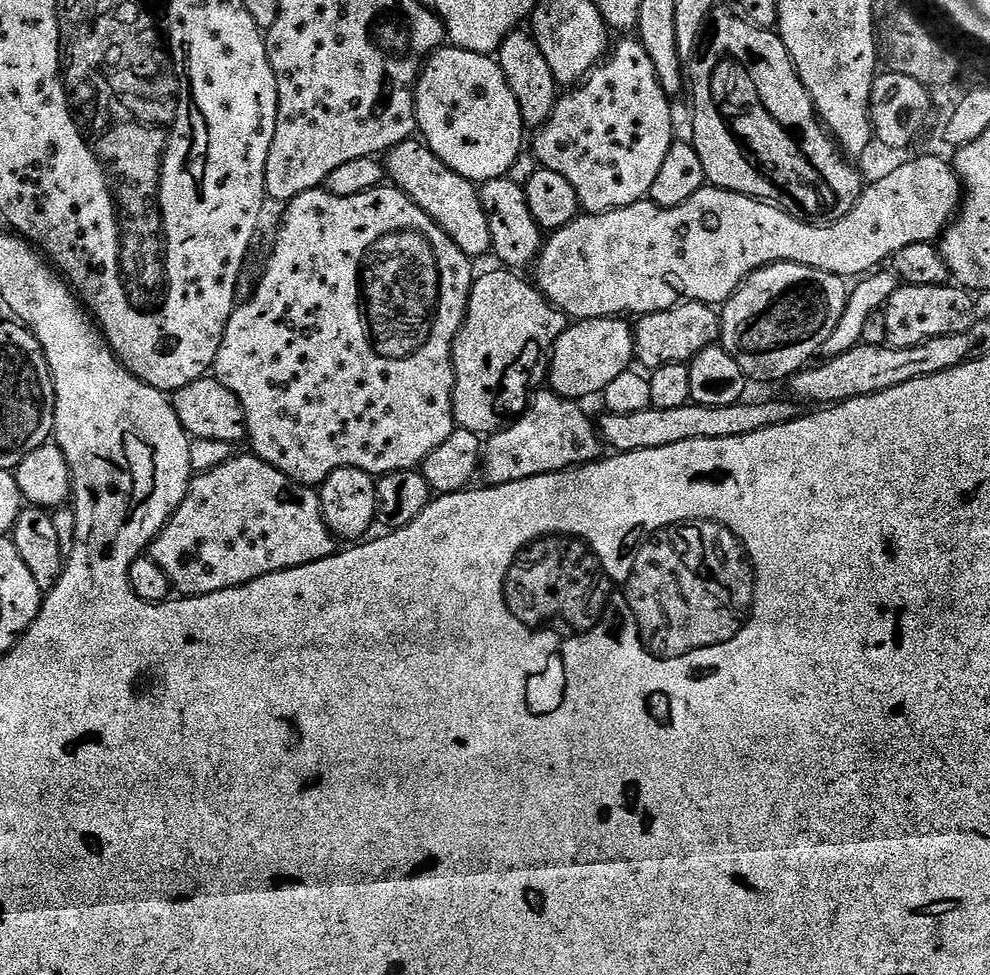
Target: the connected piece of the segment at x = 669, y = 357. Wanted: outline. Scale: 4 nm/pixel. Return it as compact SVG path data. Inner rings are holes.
M686 300L661 312L650 312L635 321L636 355L644 370L661 368L667 364L688 364L699 352L720 339L720 312L713 305Z

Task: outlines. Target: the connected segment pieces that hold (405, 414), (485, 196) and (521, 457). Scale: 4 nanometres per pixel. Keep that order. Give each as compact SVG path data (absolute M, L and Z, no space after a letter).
M395 186L371 188L369 192L353 196L335 196L323 187L311 188L287 201L280 229L276 232L276 245L272 257L256 284L256 293L248 301L233 308L226 330L222 334L222 346L214 365L214 379L222 382L242 402L246 414L247 443L252 443L251 455L262 462L282 470L286 478L299 484L319 486L334 470L357 468L379 478L386 472L419 469L431 452L438 450L446 438L450 438L452 419L452 343L464 324L468 312L468 299L472 293L473 261L446 233L440 229L415 202Z
M507 176L485 180L479 185L482 210L486 210L486 222L490 224L492 239L491 255L501 260L508 270L524 270L540 255L542 247L542 229L537 224L534 214L530 214L530 206L526 202L526 194L521 185L515 184Z
M540 390L533 395L527 412L516 417L511 424L493 432L487 437L482 448L482 476L489 485L509 484L535 476L545 476L551 472L567 472L569 468L578 468L581 464L590 464L601 459L601 435L594 420L583 412L575 400L562 398L554 391Z

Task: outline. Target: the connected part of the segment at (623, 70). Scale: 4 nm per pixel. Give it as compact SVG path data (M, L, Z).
M639 39L617 40L620 41L611 45L604 59L579 84L557 99L550 118L535 129L533 136L536 137L530 140L530 151L536 157L537 165L554 170L554 174L562 174L562 178L574 186L581 209L594 216L645 199L651 193L654 178L658 178L658 170L662 170L662 162L666 162L666 154L670 154L670 146L674 143L673 101L662 90L660 80L654 74L650 54L646 54Z

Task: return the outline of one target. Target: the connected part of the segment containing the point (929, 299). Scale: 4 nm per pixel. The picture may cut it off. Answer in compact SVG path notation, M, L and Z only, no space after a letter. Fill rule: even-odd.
M951 283L938 286L914 286L904 284L897 287L882 311L886 318L888 344L894 348L918 346L930 338L942 338L946 334L958 334L974 322L972 316L973 293L967 288L953 286Z

